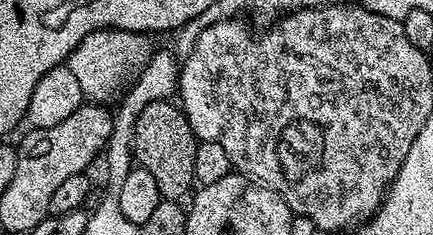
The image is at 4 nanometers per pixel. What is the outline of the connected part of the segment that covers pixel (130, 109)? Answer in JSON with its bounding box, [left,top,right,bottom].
[102,48,181,188]

